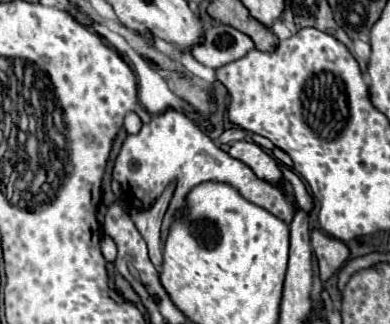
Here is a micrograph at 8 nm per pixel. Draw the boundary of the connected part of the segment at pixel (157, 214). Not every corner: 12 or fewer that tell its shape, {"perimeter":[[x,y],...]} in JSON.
{"perimeter":[[175,182],[146,210],[130,216],[148,244],[150,262],[162,266],[160,224]]}

